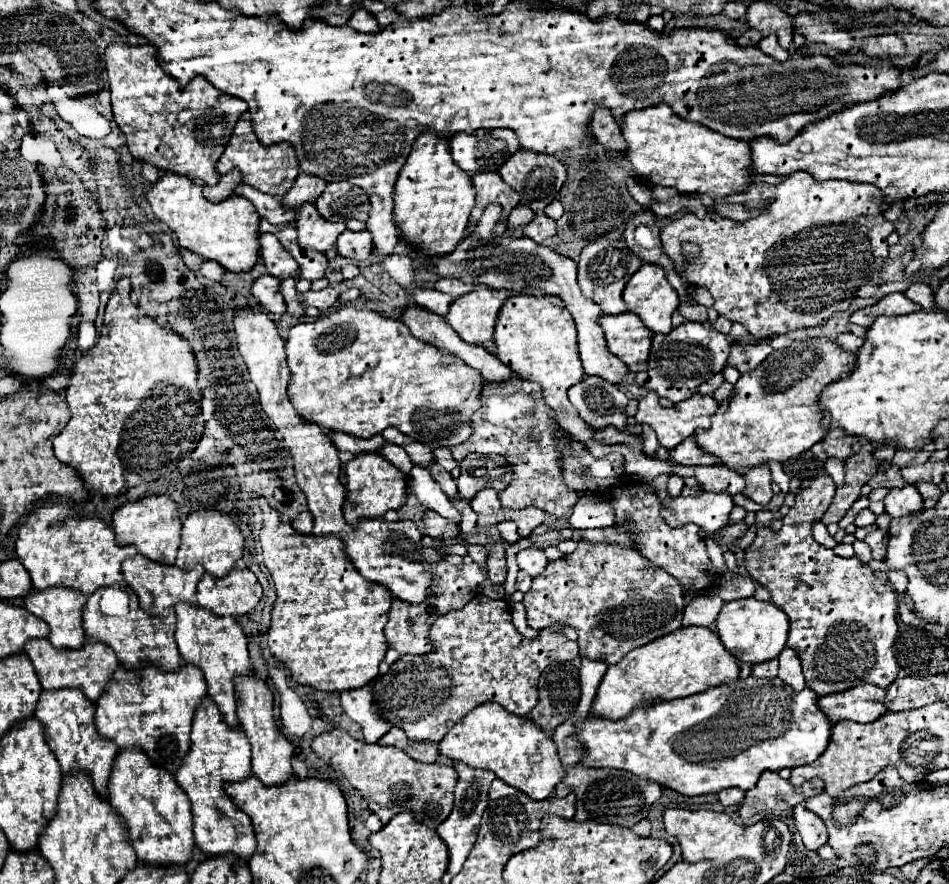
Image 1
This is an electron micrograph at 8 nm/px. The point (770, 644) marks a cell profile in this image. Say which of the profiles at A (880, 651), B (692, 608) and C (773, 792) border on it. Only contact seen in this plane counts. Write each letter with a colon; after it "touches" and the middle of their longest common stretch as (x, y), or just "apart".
A: touches (787, 618)
B: touches (718, 612)
C: apart

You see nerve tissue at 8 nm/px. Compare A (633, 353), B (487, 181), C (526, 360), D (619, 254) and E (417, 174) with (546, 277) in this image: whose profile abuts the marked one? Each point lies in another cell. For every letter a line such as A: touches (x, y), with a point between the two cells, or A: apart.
A: touches (607, 345)
B: touches (483, 211)
C: touches (571, 316)
D: touches (583, 293)
E: touches (434, 254)

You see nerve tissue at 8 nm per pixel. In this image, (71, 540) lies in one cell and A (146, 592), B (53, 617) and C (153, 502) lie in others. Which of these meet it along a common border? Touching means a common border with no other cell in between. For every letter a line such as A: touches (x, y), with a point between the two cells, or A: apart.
A: touches (121, 569)
B: touches (62, 586)
C: touches (117, 543)

